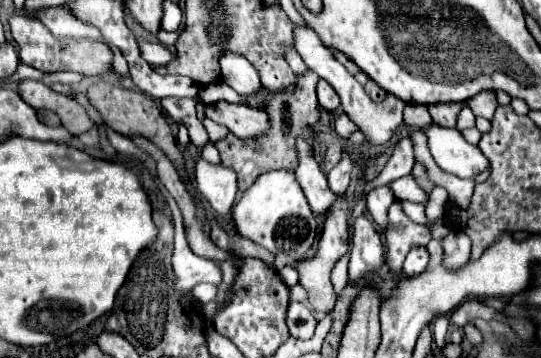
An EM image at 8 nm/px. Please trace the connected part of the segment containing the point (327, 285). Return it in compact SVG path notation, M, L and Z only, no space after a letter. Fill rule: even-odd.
M336 194L332 206L326 210L324 214L324 230L320 236L320 244L318 244L318 252L314 254L314 258L306 258L304 262L300 262L296 266L298 274L300 274L300 284L308 290L308 300L312 304L312 308L320 314L326 314L334 308L336 304L336 294L332 290L332 282L330 282L330 272L334 268L334 264L338 262L338 258L346 252L348 246L348 196L346 194Z

